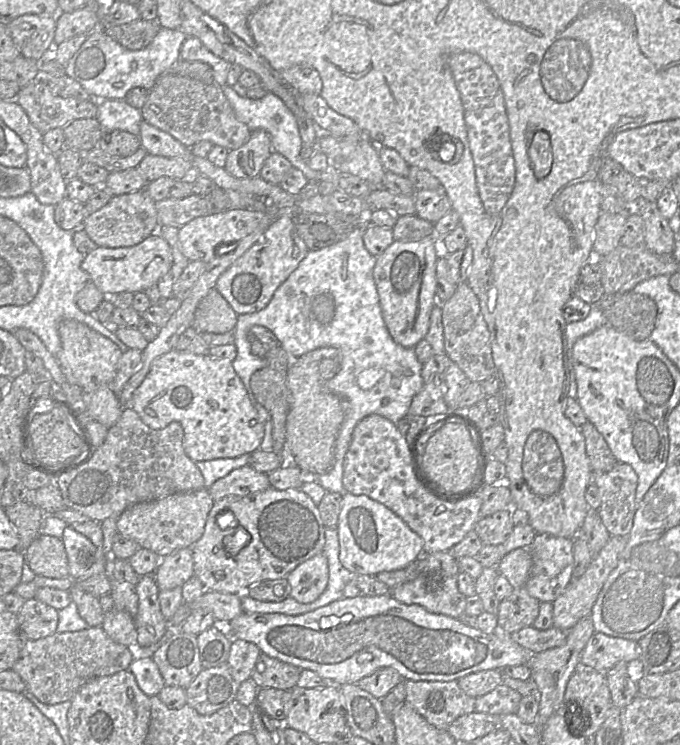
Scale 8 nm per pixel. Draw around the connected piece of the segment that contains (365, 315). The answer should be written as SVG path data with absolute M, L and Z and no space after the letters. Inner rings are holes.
M354 228L349 236L342 241L319 250L309 250L295 271L274 292L268 305L258 312L238 315L235 327L234 345L237 348L237 356L232 361L232 365L241 378L249 399L263 422L270 421L271 417L254 397L250 387L250 379L256 371L267 365L267 361L265 358L254 356L251 352L252 337L250 337L250 329L253 326L260 325L271 330L277 337L280 346L294 359L323 347L335 347L341 353L339 372L334 378L324 382L326 390L345 401L346 415L336 439L335 462L325 474L305 475L305 482L300 487L300 490L307 494L316 506L327 492L346 494L342 483L344 458L351 444L356 425L371 414L381 415L396 424L409 414L412 400L424 384L422 364L418 361L414 348L405 348L397 344L385 325L373 278L376 257L365 248L362 239L363 231L364 228Z

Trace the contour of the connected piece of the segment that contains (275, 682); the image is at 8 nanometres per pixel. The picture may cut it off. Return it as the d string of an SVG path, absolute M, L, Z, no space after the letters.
M261 654L251 673L251 680L259 688L291 690L297 686L301 670L276 658Z

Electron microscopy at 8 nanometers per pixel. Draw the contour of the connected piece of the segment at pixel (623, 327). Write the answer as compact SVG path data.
M633 291L605 294L599 301L607 324L637 341L650 338L658 316L656 303Z

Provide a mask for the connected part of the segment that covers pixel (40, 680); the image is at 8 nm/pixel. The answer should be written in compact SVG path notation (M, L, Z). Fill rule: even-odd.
M101 626L54 633L37 640L23 640L19 659L12 669L26 684L28 692L46 704L72 700L89 680L128 670L136 650L113 641Z

